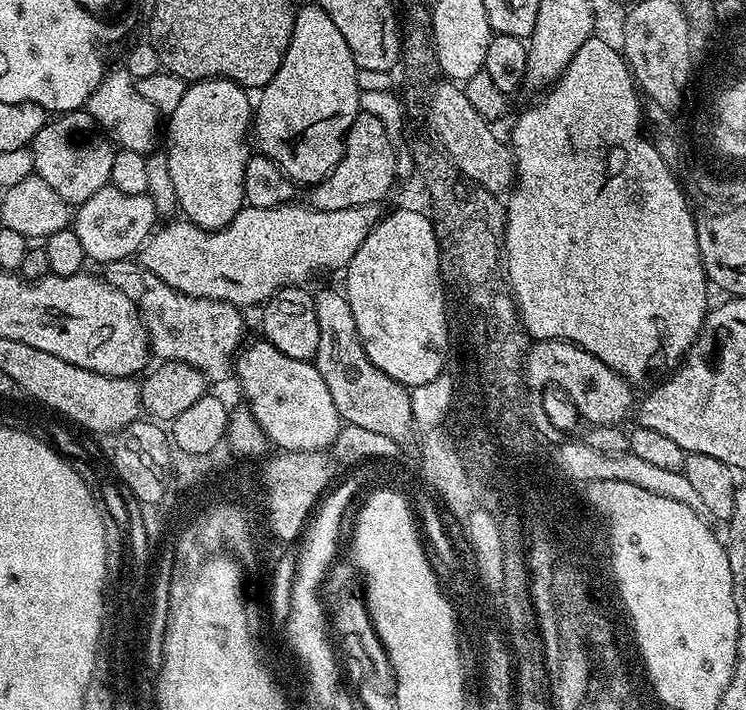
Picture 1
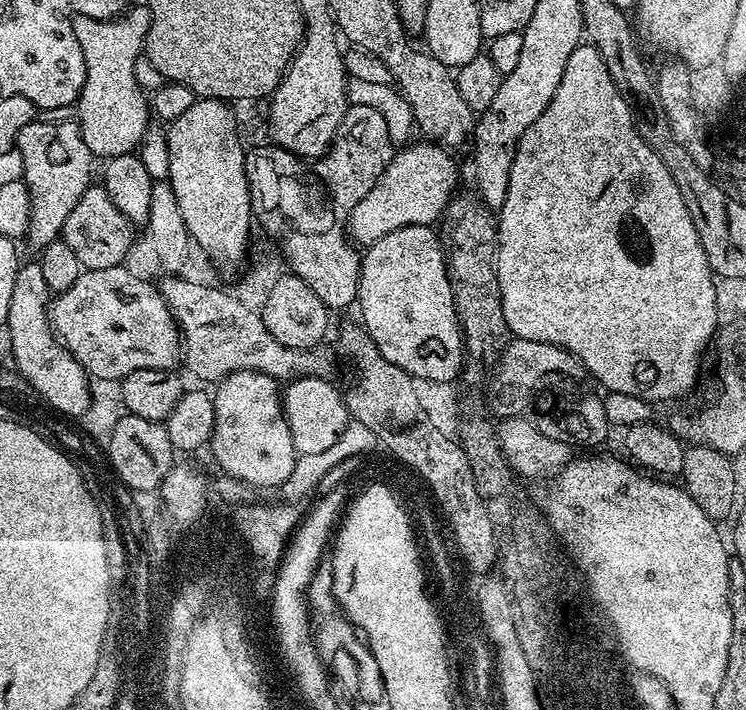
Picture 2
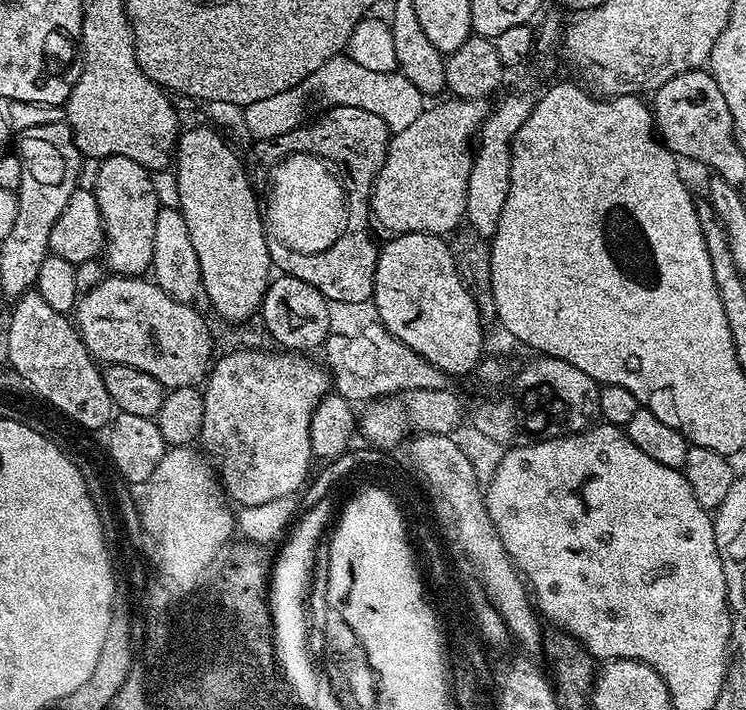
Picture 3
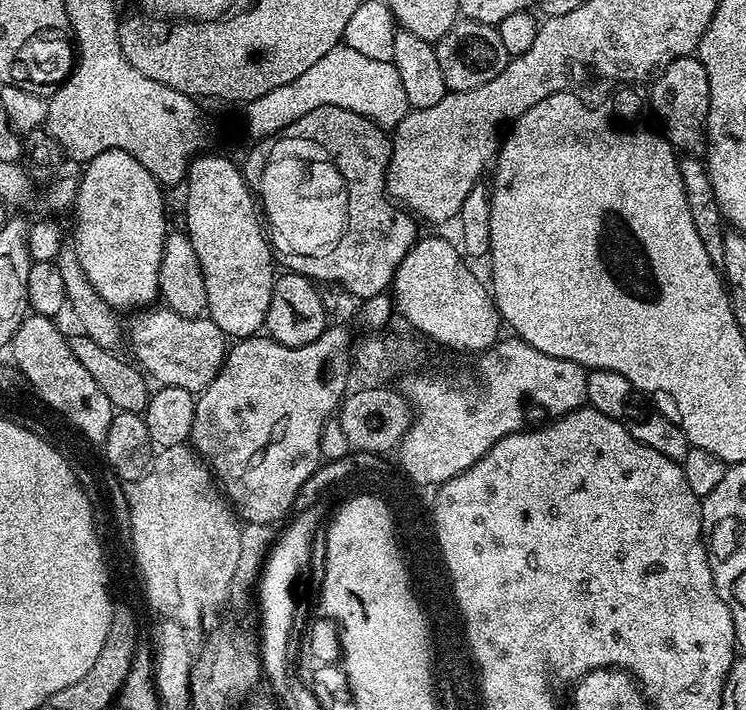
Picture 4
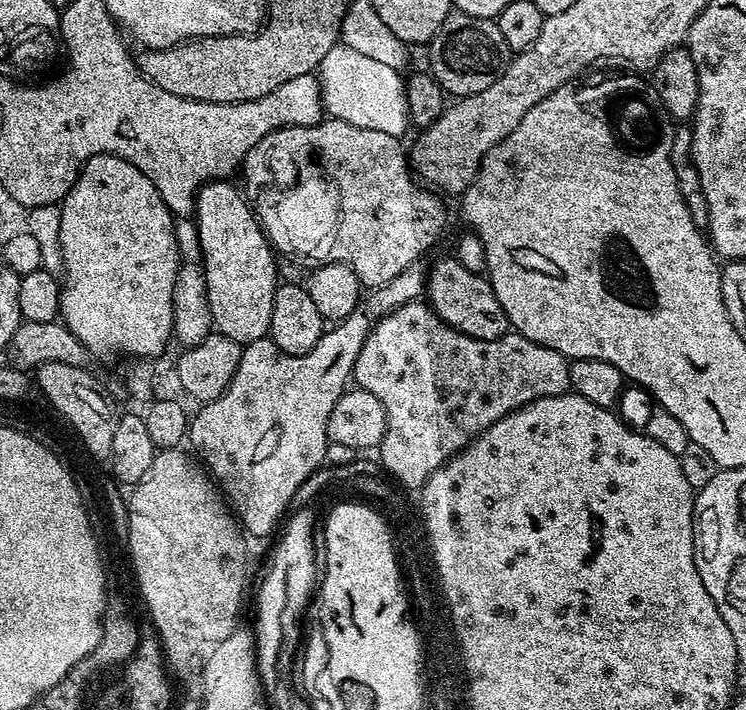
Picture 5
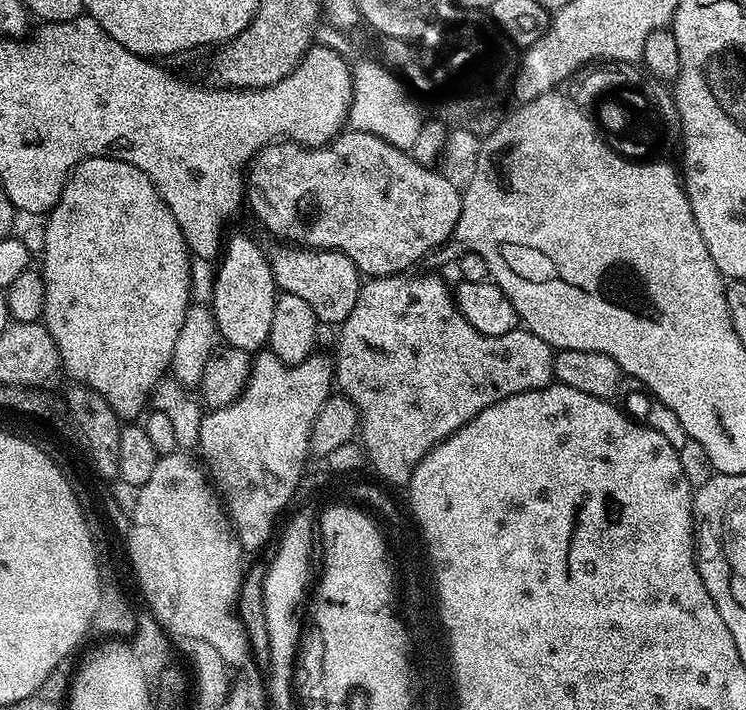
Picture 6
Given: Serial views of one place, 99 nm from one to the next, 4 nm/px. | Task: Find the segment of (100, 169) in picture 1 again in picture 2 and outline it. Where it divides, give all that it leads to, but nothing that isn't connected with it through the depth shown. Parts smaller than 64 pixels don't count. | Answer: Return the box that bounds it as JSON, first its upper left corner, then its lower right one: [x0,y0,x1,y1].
[15,118,94,250]

